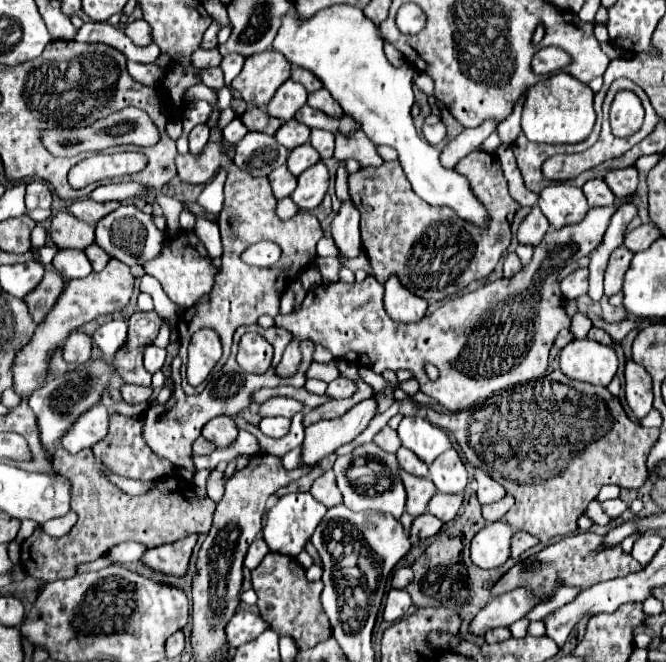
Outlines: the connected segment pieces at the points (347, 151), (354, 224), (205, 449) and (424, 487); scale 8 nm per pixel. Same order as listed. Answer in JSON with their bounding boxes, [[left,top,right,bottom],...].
[[334,131,382,167],[332,199,362,257],[194,435,216,455],[400,471,436,517]]

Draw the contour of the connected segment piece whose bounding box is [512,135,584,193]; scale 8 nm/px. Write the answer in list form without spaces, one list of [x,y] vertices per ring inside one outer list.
[[[520,135],[514,141],[512,151],[516,151],[516,161],[522,171],[526,187],[530,191],[540,193],[544,187],[550,185],[550,181],[544,179],[544,175],[540,171],[540,167],[544,163],[544,155],[578,153],[578,151],[584,151],[584,143],[580,143],[580,145],[538,145],[538,143],[530,143],[524,135]]]

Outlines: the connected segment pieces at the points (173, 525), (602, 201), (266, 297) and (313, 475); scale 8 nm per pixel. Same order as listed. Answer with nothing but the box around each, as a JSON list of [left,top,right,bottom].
[[20,447,216,591],[582,177,616,207],[176,143,322,395],[276,465,324,497]]

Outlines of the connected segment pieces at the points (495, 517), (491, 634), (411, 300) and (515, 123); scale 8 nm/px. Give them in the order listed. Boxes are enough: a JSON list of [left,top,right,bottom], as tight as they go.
[[482,495,514,523],[484,627,512,643],[384,275,428,323],[496,97,524,145]]

